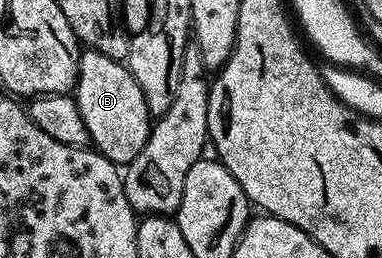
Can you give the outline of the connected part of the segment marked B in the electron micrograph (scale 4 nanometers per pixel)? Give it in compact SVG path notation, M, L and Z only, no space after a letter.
M82 51L75 99L79 114L87 126L92 147L102 152L113 164L130 164L147 142L151 131L151 117L143 98L143 90L139 90L139 82L135 82L128 67L120 60L107 58L107 54Z

